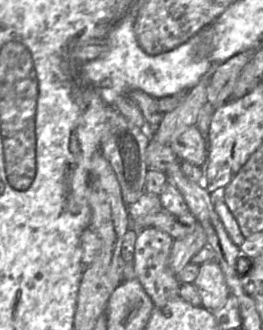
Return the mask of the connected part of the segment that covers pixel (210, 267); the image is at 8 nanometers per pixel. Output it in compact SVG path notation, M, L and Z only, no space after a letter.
M217 260L200 265L199 274L193 283L200 294L203 307L211 311L221 308L230 295Z

